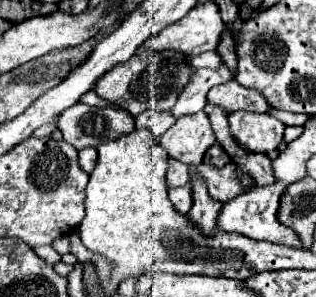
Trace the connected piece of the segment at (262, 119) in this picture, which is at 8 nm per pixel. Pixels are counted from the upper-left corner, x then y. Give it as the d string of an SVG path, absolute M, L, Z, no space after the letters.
M233 111L229 113L231 133L247 151L269 153L283 141L285 125L271 113Z

